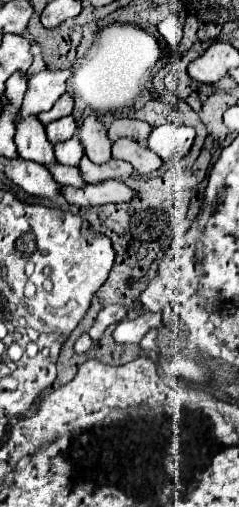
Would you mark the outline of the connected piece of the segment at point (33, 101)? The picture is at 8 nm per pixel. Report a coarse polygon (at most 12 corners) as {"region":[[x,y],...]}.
{"region":[[71,70],[31,76],[21,116],[37,116],[65,94]]}

